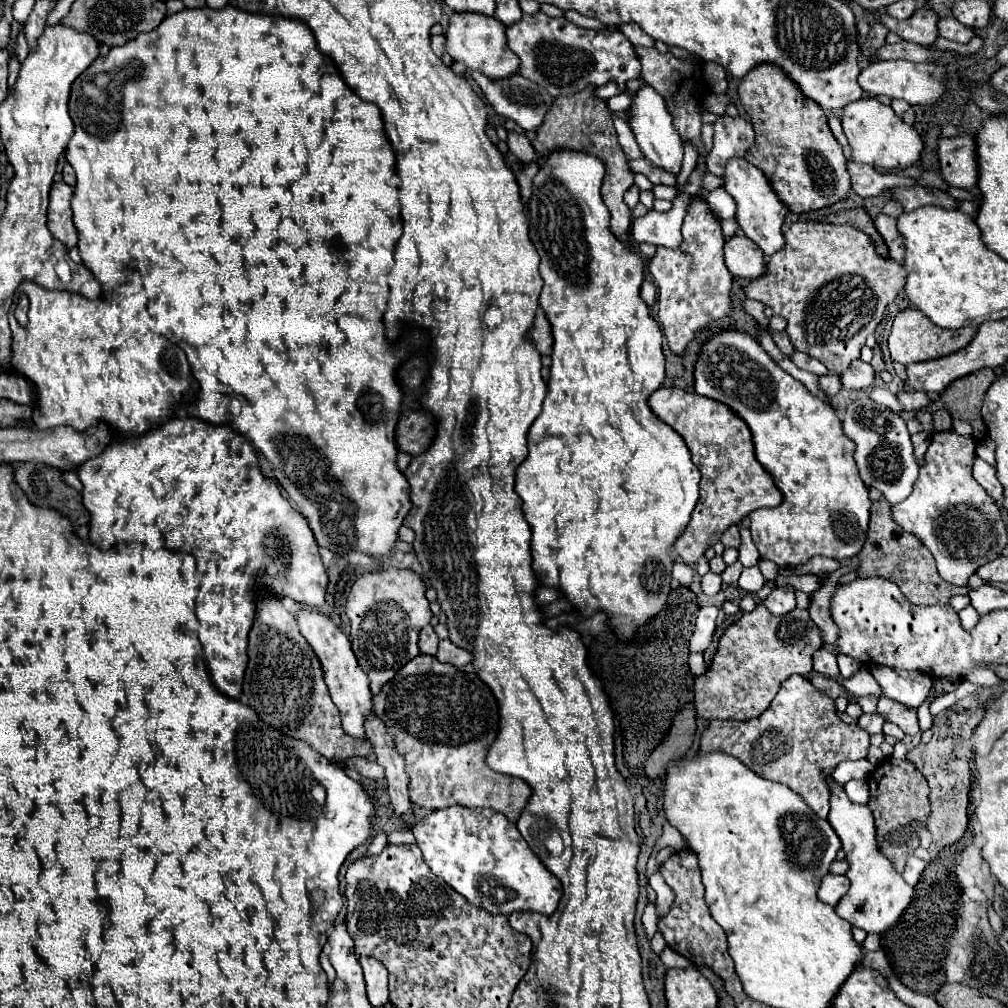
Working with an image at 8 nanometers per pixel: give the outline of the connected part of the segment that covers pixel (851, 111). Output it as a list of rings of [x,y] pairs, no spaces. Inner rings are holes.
[[[864,97],[854,103],[848,103],[848,107],[844,107],[842,127],[852,149],[852,161],[856,163],[868,163],[872,167],[892,171],[892,169],[906,169],[920,161],[924,143],[918,131],[912,125],[904,123],[892,111],[890,105],[880,103],[876,97]]]

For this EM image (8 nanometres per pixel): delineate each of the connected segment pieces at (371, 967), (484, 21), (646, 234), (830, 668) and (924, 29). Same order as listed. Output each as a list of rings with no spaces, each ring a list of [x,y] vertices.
[[[360,957],[360,965],[364,969],[366,979],[366,991],[370,1003],[386,1005],[388,1001],[388,971],[376,957]]]
[[[454,15],[450,19],[448,31],[446,31],[446,51],[452,55],[454,61],[464,63],[468,69],[480,71],[492,81],[510,79],[520,69],[520,59],[510,51],[506,45],[506,33],[504,25],[494,17],[482,17],[482,15]]]
[[[678,195],[673,199],[672,209],[668,213],[660,213],[652,209],[644,217],[634,219],[632,237],[640,243],[646,241],[662,247],[678,247],[682,239],[680,227],[682,227],[688,201],[690,201],[690,195]]]
[[[826,649],[816,651],[816,655],[814,655],[814,671],[820,673],[820,675],[836,679],[840,675],[838,663],[836,663],[836,653],[826,651]]]
[[[924,7],[924,9],[916,11],[916,15],[912,15],[906,21],[898,21],[892,15],[886,15],[886,11],[876,11],[876,19],[888,31],[898,33],[904,41],[914,41],[914,43],[930,45],[938,37],[938,29],[936,29],[938,17],[930,11],[930,7]]]

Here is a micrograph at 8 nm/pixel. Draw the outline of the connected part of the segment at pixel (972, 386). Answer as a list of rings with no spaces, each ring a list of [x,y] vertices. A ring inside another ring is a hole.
[[[982,369],[958,379],[954,385],[948,385],[940,395],[940,405],[946,409],[952,409],[954,419],[968,421],[974,427],[974,437],[978,441],[986,437],[986,425],[982,421],[980,407],[994,379],[996,379],[996,373],[992,369]]]

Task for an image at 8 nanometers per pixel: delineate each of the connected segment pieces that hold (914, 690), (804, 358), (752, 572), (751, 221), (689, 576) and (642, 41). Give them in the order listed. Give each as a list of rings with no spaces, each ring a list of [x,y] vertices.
[[[870,667],[884,695],[906,707],[918,709],[932,689],[932,677],[920,671],[900,671],[892,667]]]
[[[794,351],[794,353],[790,355],[790,359],[792,359],[792,363],[794,363],[796,367],[800,367],[800,369],[804,369],[804,371],[810,371],[810,373],[814,373],[814,375],[826,375],[826,373],[828,373],[826,365],[822,365],[818,359],[812,359],[808,353]]]
[[[756,565],[744,569],[742,575],[740,575],[740,579],[738,579],[738,585],[744,591],[748,591],[748,593],[756,593],[764,583],[766,583],[766,579],[762,577],[762,573],[760,573],[760,569]]]
[[[734,157],[726,165],[726,173],[724,173],[722,181],[724,181],[726,191],[734,197],[734,201],[738,205],[736,221],[738,221],[740,229],[746,233],[746,237],[750,237],[764,251],[766,257],[780,251],[784,247],[784,237],[782,237],[780,227],[784,223],[784,215],[786,215],[788,209],[778,201],[778,197],[772,191],[772,185],[766,179],[766,175],[758,167],[750,165],[746,159]]]
[[[676,559],[674,569],[672,569],[672,577],[678,579],[684,587],[690,587],[690,583],[692,583],[692,579],[694,579],[694,569],[688,567],[686,563],[682,563],[680,559]]]
[[[628,23],[628,25],[624,25],[624,27],[620,27],[622,31],[624,31],[624,35],[628,35],[628,39],[630,39],[630,43],[632,45],[644,45],[644,47],[654,47],[654,39],[652,37],[648,37],[644,31],[642,31],[642,27],[640,25],[636,25],[636,23]]]

